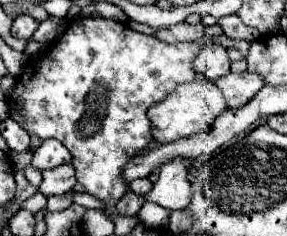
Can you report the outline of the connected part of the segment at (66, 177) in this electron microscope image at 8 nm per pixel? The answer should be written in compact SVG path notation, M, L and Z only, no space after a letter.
M58 166L56 170L44 170L42 172L44 180L40 184L40 192L50 198L50 196L62 196L68 190L74 188L76 176L72 166Z

